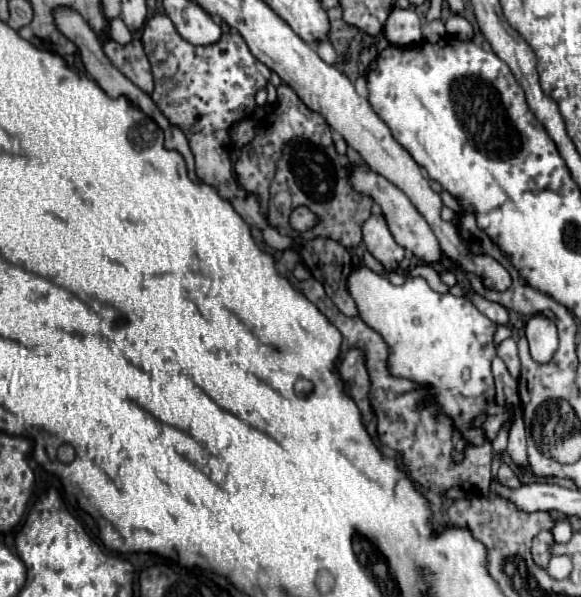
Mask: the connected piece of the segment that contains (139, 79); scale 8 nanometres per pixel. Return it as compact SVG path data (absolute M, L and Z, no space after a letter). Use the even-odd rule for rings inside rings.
M107 39L101 43L105 55L113 61L113 65L121 67L121 73L129 77L141 91L151 93L153 89L153 77L151 77L151 65L147 61L147 55L143 53L143 45L139 39L133 39L127 45L119 45L113 39Z

